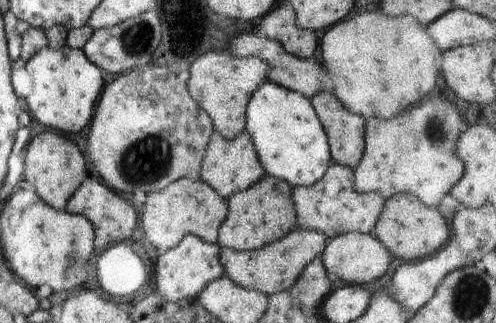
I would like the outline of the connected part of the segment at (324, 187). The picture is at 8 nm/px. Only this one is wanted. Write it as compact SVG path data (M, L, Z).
M332 162L324 177L311 186L293 188L293 202L300 229L312 229L323 233L328 239L348 232L373 234L380 219L385 200L376 192L360 193L354 189L354 172L352 168Z

